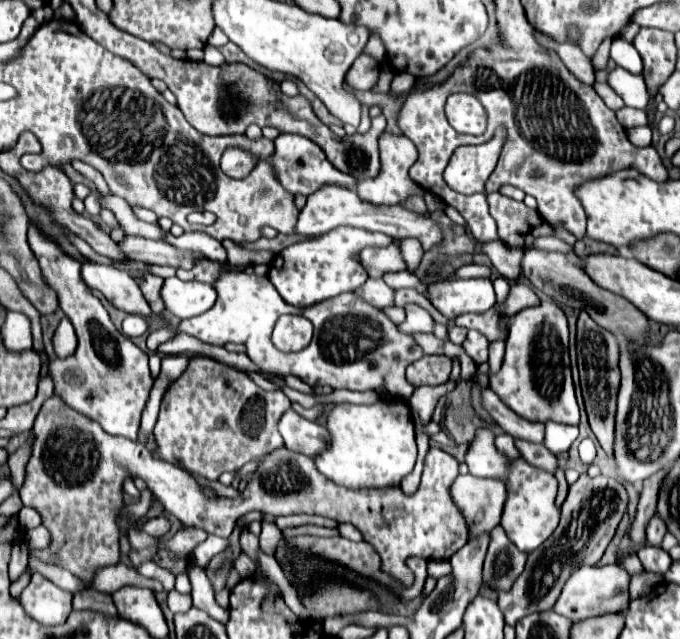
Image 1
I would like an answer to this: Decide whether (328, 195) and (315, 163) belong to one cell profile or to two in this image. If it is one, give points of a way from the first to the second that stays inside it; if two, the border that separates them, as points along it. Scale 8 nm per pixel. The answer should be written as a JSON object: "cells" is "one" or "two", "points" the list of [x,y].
{"cells":"two","points":[[308,197],[313,192],[317,192],[319,188],[322,188],[324,185],[327,184],[336,184],[339,186],[346,186],[355,189]]}

